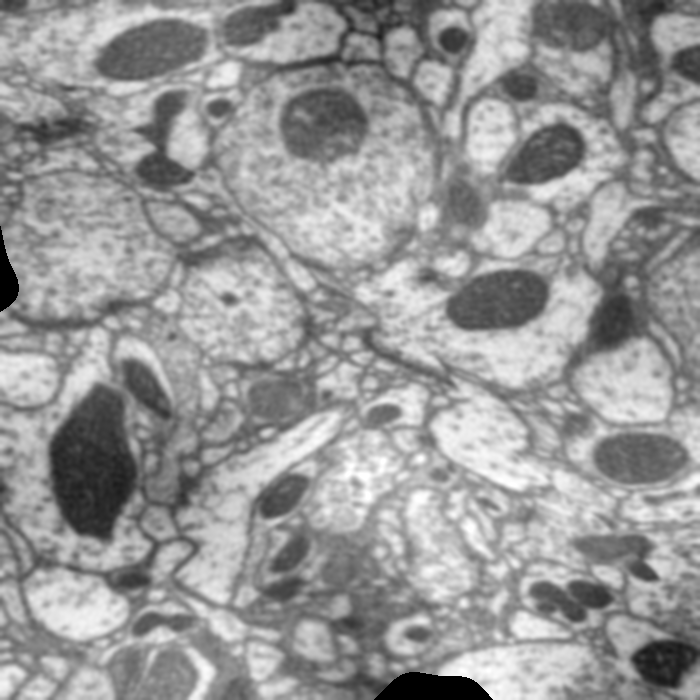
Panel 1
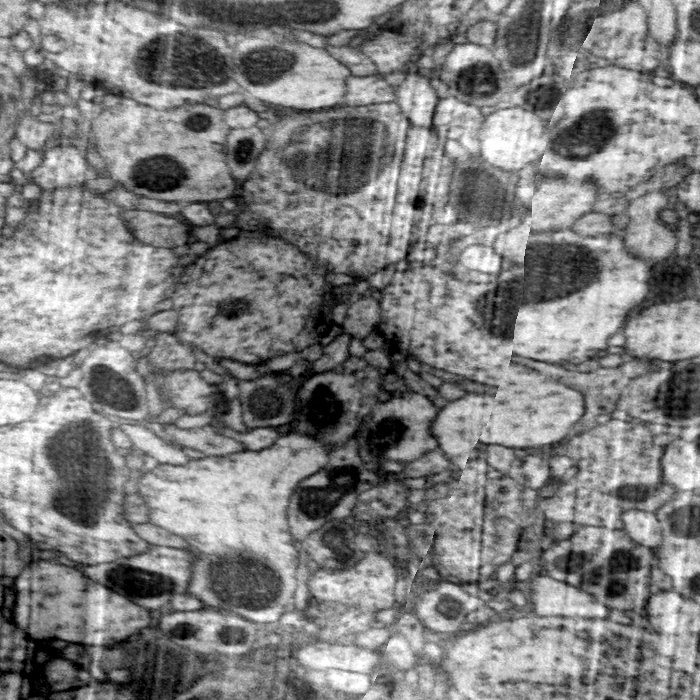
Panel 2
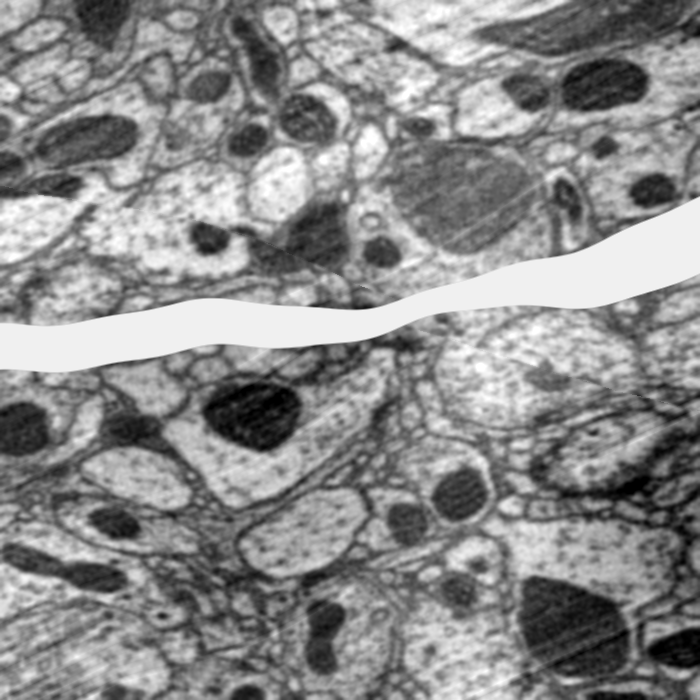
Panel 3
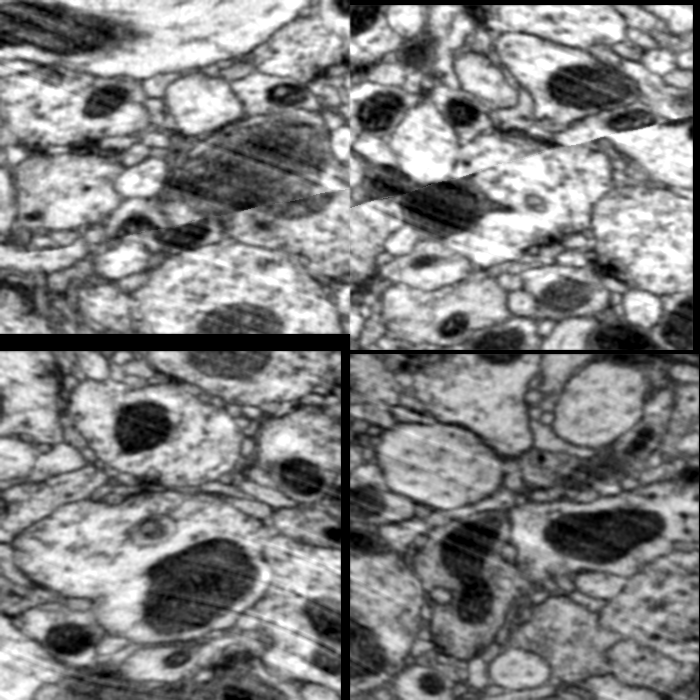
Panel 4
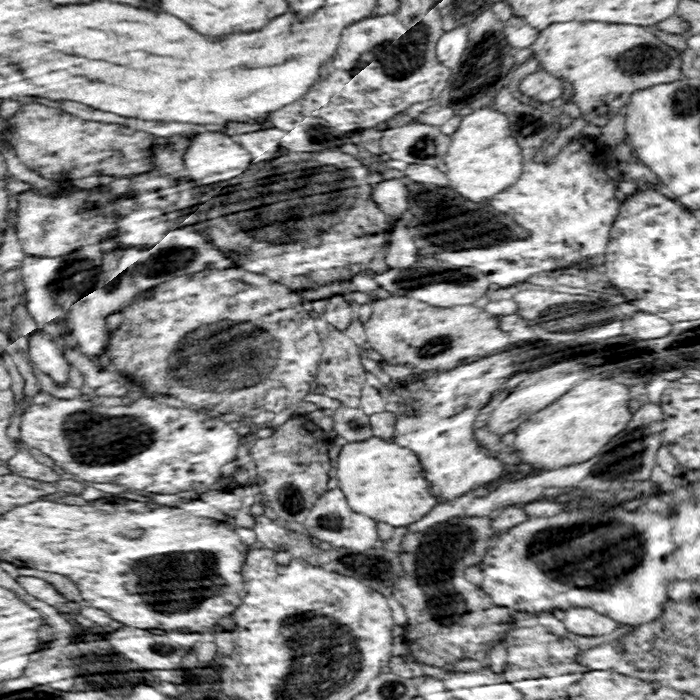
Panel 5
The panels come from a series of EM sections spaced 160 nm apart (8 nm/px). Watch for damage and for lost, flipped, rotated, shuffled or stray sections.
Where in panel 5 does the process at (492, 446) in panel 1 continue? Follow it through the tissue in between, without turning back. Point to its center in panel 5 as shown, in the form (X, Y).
(389, 485)

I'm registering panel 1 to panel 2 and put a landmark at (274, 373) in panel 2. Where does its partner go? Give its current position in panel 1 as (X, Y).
(277, 372)

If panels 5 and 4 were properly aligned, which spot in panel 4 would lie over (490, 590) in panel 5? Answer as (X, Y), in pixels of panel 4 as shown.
(517, 569)

